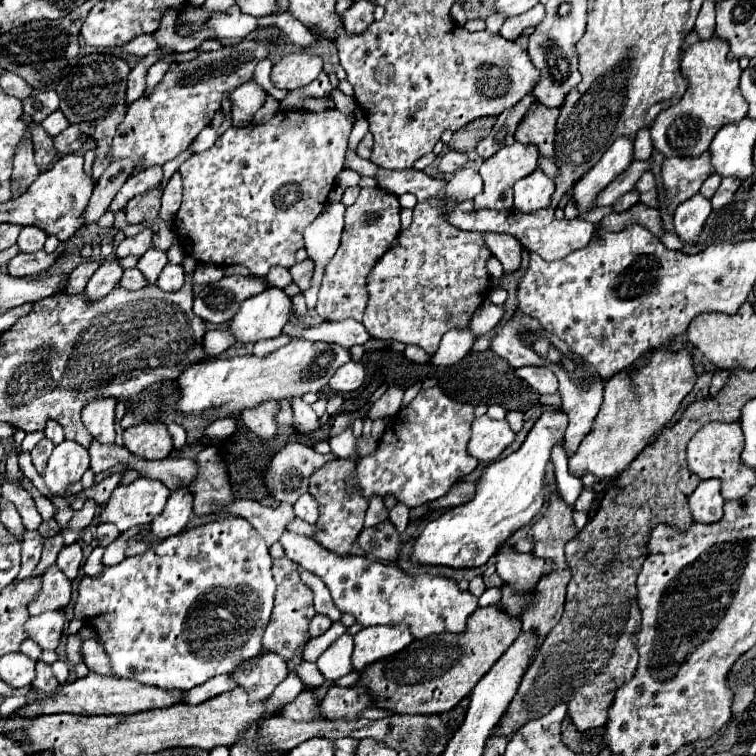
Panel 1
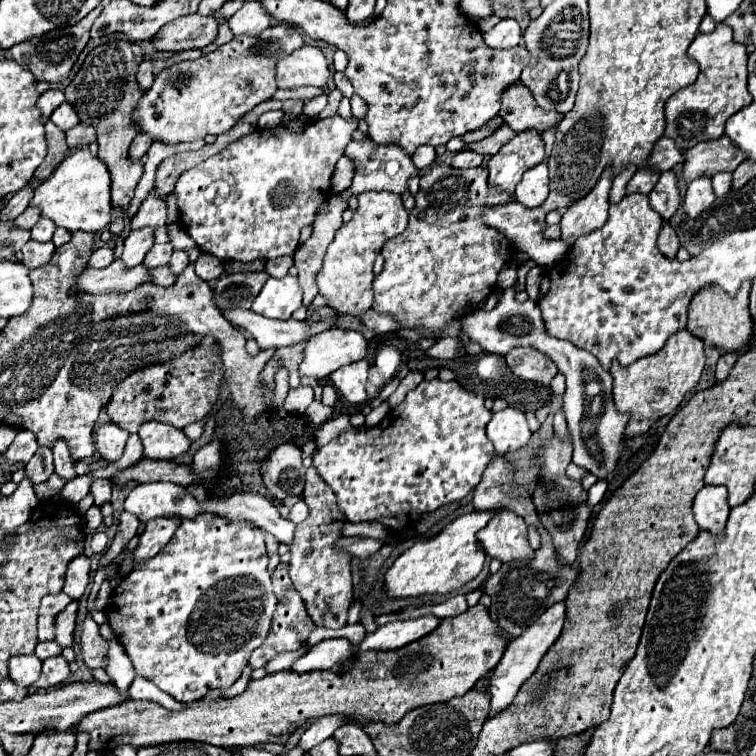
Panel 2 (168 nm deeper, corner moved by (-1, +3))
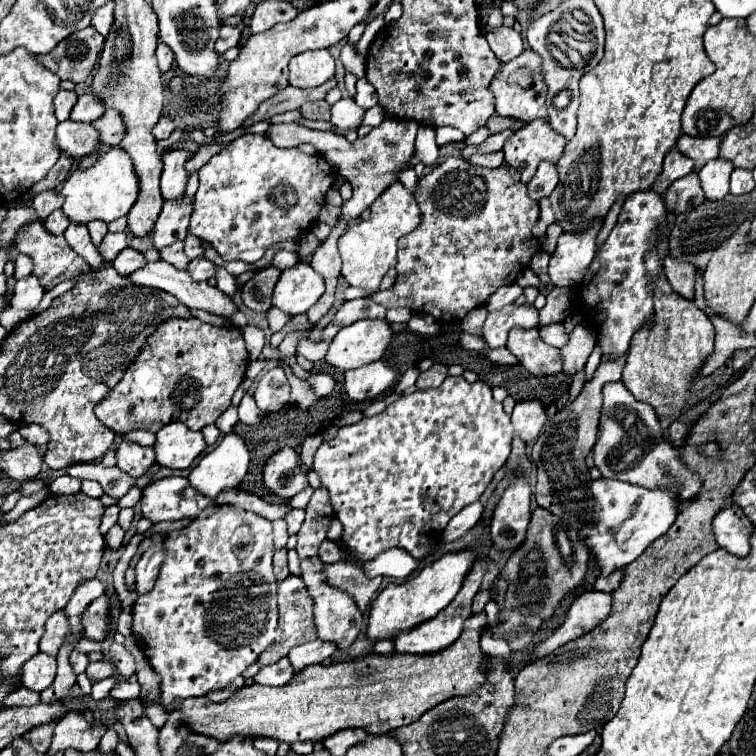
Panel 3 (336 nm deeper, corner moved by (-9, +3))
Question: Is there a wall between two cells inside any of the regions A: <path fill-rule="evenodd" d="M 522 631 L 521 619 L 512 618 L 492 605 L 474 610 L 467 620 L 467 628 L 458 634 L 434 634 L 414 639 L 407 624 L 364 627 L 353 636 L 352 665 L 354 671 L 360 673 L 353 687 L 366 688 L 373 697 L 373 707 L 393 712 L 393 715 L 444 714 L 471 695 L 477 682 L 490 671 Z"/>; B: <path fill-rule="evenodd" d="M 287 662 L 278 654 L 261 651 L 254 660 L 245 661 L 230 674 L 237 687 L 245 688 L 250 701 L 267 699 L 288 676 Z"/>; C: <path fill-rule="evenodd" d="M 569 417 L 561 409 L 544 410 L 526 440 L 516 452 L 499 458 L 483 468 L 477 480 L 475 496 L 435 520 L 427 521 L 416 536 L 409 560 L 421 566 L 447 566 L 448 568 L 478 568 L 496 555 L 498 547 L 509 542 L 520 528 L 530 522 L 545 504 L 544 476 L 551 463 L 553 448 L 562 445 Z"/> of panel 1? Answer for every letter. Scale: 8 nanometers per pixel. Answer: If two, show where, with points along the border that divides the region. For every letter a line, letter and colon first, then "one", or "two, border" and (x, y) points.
A: two, border (414, 639), (400, 651), (396, 651), (385, 658), (377, 659), (359, 671)
B: one
C: one

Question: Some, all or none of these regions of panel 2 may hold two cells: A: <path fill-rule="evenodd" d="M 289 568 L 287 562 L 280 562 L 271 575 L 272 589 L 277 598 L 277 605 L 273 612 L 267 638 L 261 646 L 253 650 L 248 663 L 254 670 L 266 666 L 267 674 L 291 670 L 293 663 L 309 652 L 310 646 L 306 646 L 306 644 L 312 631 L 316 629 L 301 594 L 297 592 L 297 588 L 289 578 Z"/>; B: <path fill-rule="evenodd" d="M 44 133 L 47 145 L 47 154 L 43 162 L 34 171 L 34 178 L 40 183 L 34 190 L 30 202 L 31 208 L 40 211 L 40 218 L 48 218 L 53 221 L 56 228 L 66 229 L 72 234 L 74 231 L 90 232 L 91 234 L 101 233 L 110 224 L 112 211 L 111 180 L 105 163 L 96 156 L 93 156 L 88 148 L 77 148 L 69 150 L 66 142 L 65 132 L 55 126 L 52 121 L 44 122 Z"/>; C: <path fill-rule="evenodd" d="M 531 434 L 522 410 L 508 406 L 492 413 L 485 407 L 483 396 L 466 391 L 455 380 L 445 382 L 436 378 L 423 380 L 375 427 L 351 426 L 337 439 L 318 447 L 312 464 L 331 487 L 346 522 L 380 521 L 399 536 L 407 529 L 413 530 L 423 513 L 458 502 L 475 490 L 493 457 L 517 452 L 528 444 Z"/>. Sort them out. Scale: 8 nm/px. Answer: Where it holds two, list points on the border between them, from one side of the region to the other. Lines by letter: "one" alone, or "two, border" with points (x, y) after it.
A: two, border (305, 646), (281, 652), (266, 666)
B: two, border (70, 150), (50, 175), (41, 182)
C: two, border (492, 413), (486, 423), (485, 434), (491, 441), (495, 454)

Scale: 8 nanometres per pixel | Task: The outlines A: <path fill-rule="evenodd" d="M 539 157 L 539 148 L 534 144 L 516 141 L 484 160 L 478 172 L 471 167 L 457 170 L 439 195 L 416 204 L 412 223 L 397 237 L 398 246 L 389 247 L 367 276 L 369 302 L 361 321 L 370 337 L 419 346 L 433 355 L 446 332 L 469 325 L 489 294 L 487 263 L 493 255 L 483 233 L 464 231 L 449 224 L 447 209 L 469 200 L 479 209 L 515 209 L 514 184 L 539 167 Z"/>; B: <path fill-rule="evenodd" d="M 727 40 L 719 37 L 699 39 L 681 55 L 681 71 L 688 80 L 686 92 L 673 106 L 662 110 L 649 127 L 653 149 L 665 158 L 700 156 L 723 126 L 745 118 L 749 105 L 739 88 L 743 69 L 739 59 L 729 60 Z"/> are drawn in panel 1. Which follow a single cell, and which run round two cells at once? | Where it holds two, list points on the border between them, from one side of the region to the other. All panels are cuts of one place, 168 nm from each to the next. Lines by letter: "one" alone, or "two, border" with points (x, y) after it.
A: two, border (479, 171), (482, 180), (482, 190), (472, 199)
B: one

